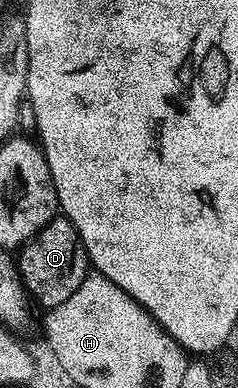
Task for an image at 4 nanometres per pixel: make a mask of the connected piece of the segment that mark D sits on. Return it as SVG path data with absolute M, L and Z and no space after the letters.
M57 215L35 238L22 246L17 253L19 278L27 289L27 296L44 310L65 303L77 287L87 278L89 262L87 252L68 217Z

